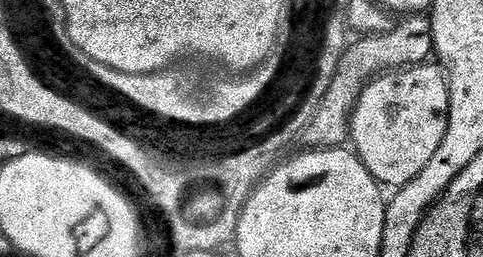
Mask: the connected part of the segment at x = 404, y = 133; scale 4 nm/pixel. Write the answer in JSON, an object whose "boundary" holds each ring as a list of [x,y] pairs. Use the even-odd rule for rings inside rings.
{"boundary":[[[422,63],[412,67],[402,68],[400,71],[389,71],[384,75],[377,75],[370,80],[369,84],[361,90],[361,98],[357,100],[357,106],[353,108],[353,120],[351,122],[351,145],[361,162],[367,167],[369,174],[382,186],[400,187],[415,179],[427,167],[427,163],[439,151],[439,143],[443,143],[443,135],[447,135],[447,123],[449,122],[449,80],[445,78],[445,70],[437,63]]]}

